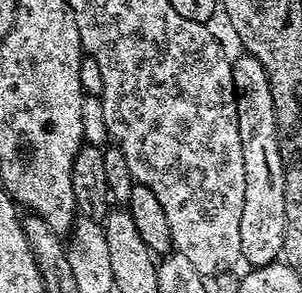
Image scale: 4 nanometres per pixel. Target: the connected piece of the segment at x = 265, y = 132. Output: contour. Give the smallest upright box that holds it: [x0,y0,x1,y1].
[232,52,286,266]

